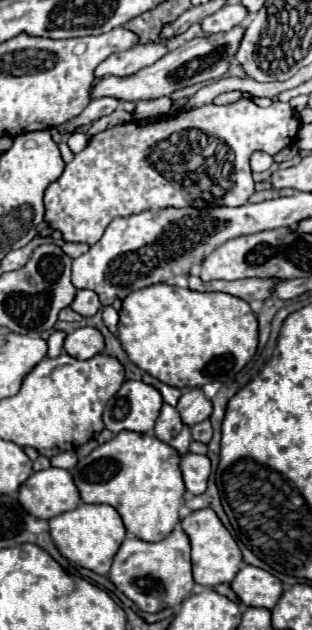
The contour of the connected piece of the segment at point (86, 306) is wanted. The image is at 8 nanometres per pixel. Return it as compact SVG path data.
M77 289L75 299L71 303L71 309L77 311L79 315L83 315L83 317L93 317L101 309L101 303L99 303L99 297L97 297L95 291Z

